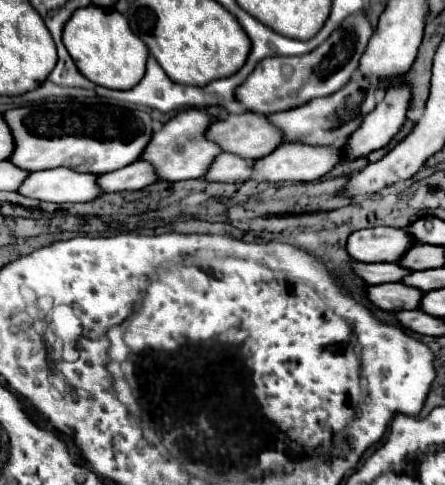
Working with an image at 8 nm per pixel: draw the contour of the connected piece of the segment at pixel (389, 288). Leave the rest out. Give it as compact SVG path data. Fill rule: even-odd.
M384 283L366 287L366 297L372 305L382 311L402 311L402 309L418 309L422 293L416 289L408 289L400 283Z

